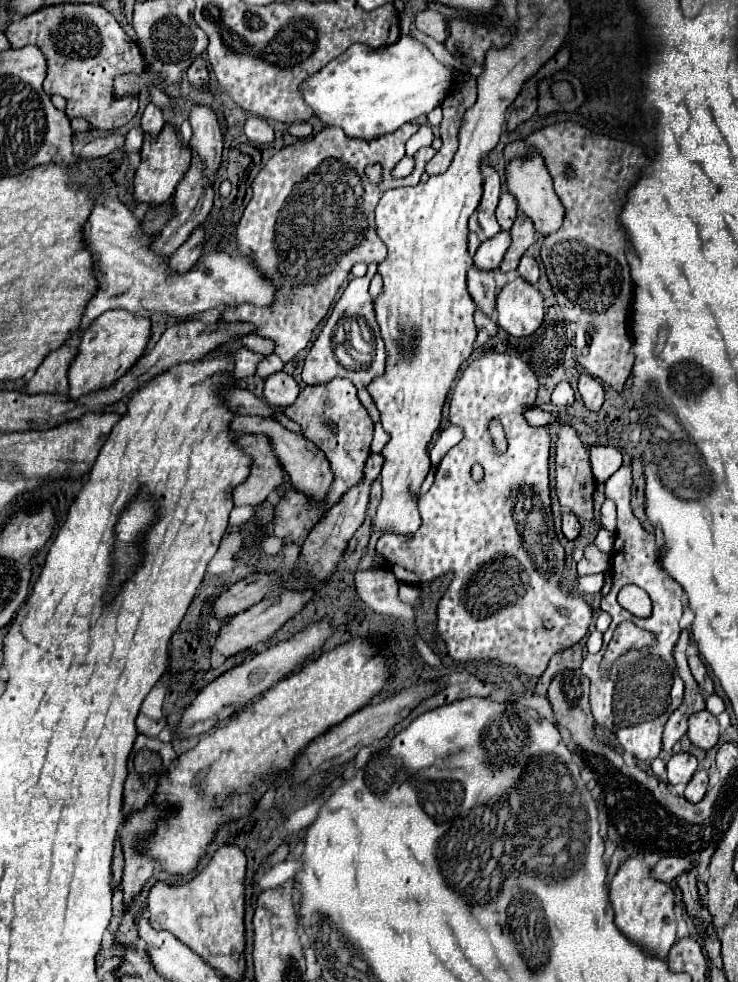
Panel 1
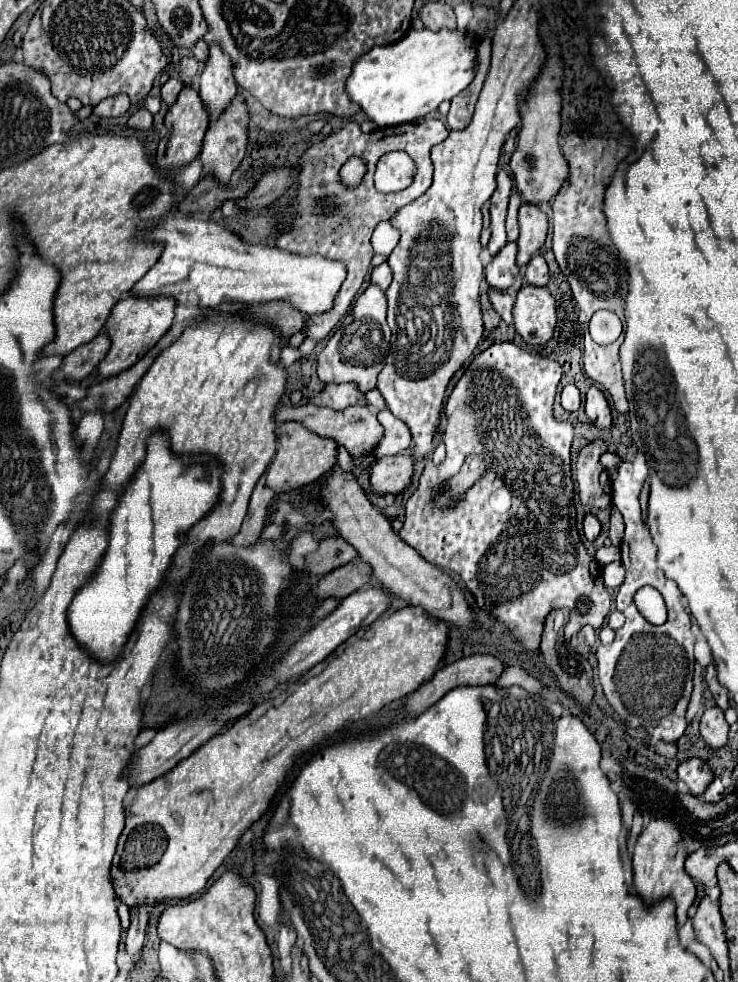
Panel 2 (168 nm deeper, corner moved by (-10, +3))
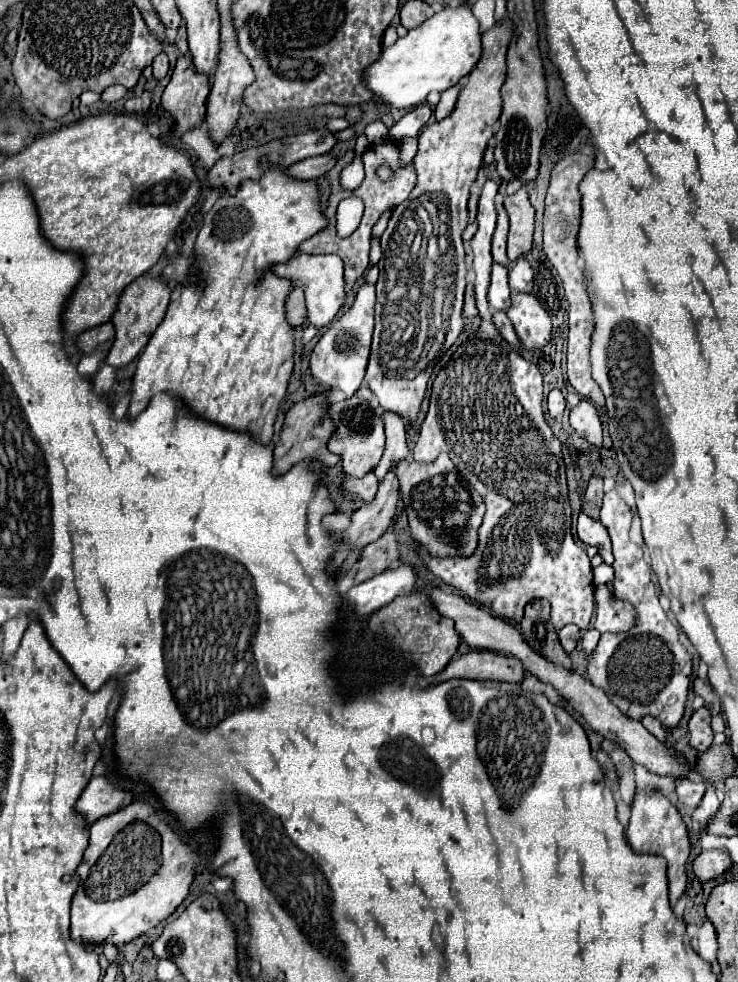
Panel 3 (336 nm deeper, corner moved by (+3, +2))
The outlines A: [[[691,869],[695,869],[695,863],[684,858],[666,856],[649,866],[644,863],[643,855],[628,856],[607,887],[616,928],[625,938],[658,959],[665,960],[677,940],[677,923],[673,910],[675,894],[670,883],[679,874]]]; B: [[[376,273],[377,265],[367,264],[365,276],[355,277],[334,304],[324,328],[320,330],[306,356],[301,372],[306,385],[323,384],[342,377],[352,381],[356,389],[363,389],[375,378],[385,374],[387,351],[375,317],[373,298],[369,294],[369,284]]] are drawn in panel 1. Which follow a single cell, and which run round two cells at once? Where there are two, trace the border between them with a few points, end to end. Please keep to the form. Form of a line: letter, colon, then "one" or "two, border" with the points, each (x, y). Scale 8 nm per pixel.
A: two, border (651, 866), (650, 875), (669, 884)
B: one

